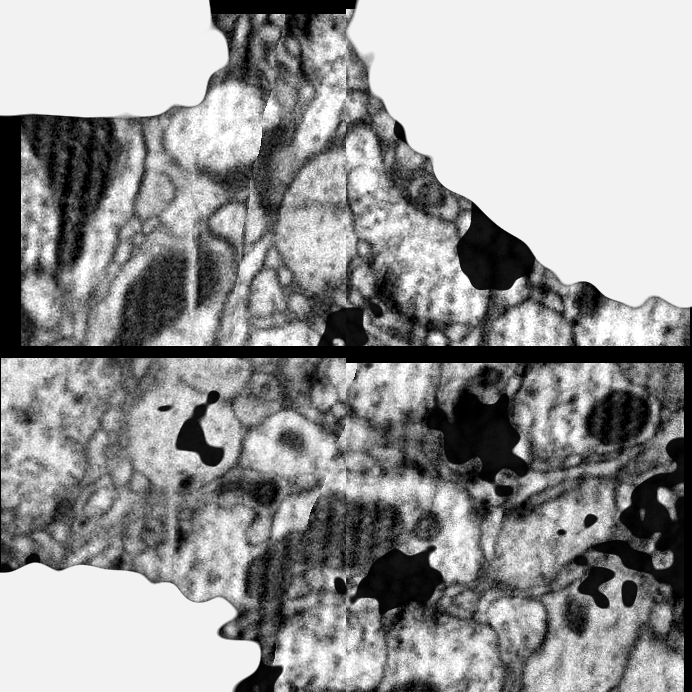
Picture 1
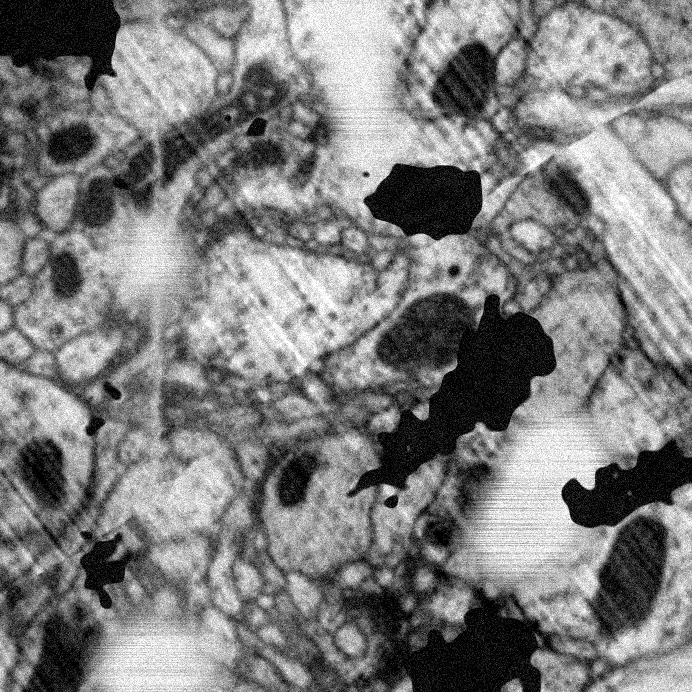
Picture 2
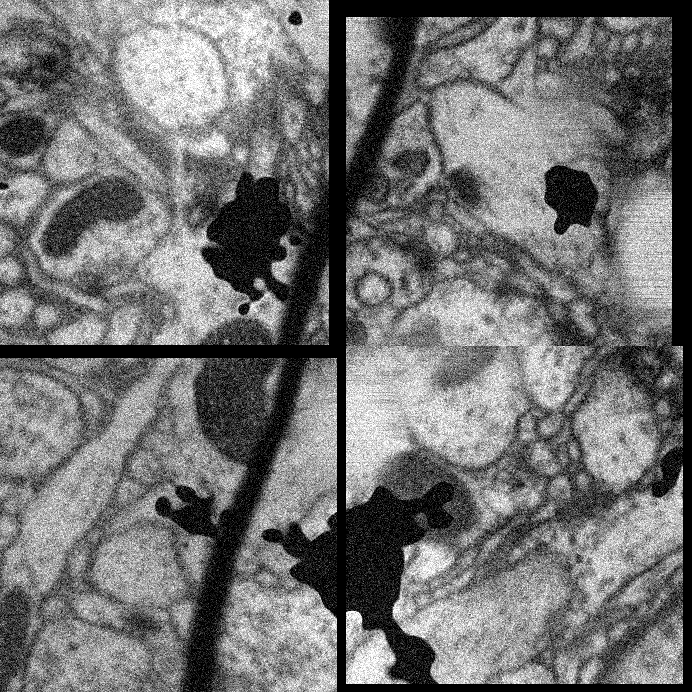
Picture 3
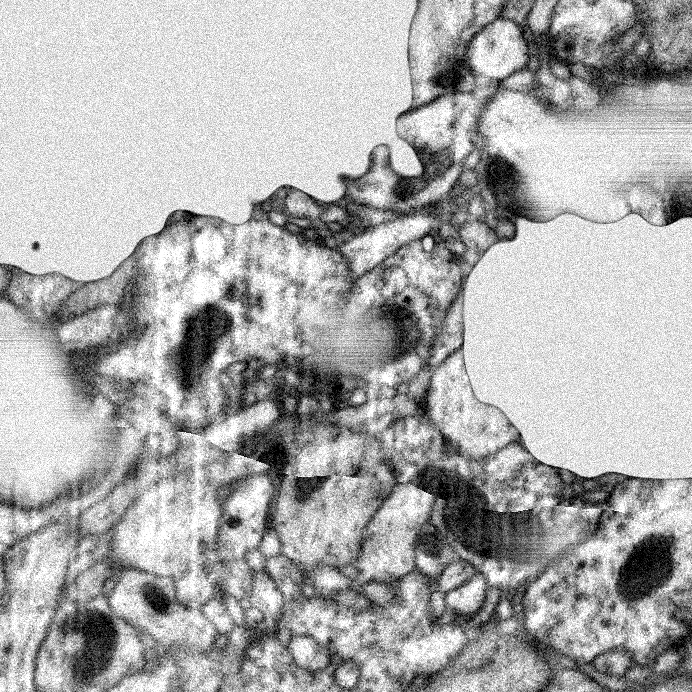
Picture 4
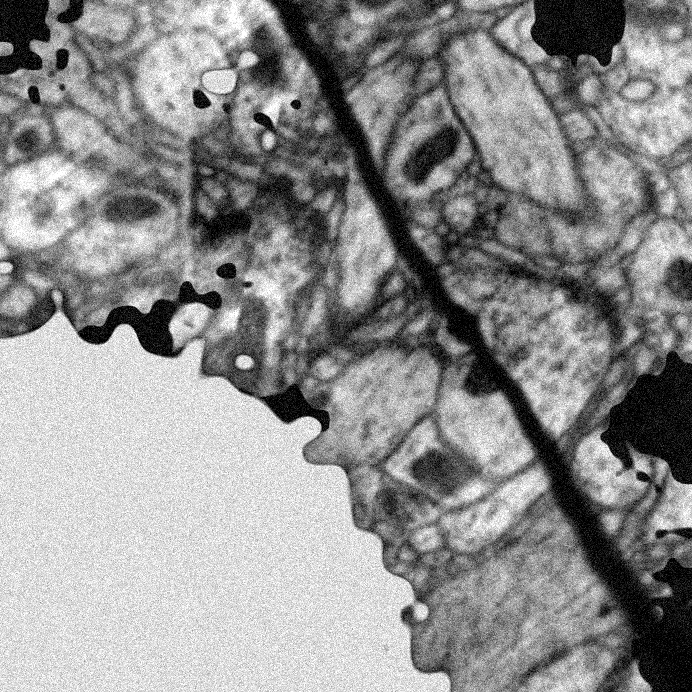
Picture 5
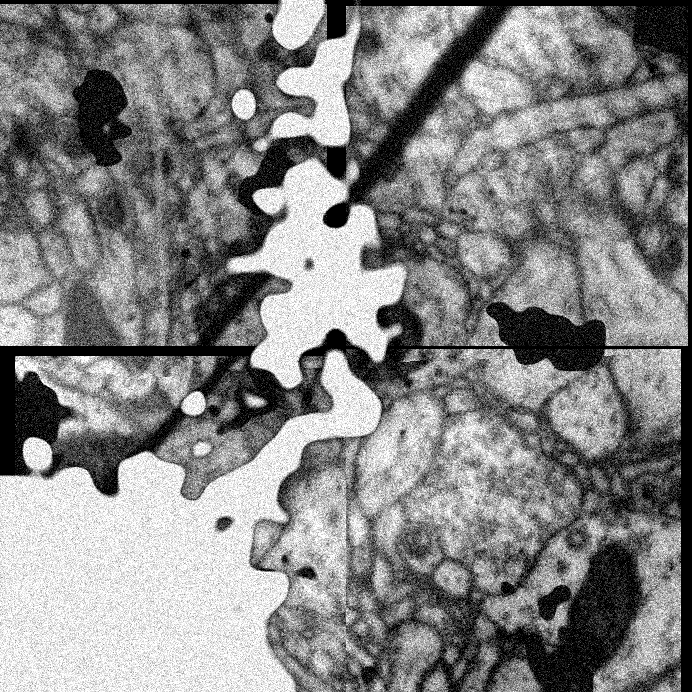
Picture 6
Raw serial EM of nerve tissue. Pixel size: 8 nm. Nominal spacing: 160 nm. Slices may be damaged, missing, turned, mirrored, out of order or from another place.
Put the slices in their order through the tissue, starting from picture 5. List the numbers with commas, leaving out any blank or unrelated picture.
5, 3, 4, 2, 6, 1

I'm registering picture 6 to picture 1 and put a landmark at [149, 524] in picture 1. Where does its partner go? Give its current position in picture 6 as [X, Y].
[137, 169]

